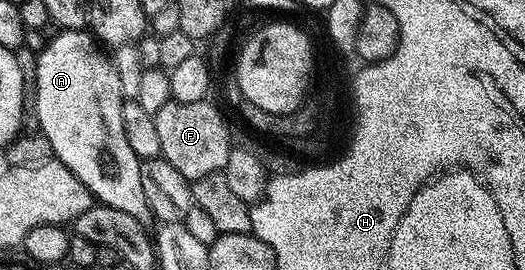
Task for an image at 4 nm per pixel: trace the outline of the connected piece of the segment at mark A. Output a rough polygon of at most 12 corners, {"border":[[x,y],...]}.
{"border":[[87,31],[36,58],[39,131],[114,210],[149,215],[115,63]]}

